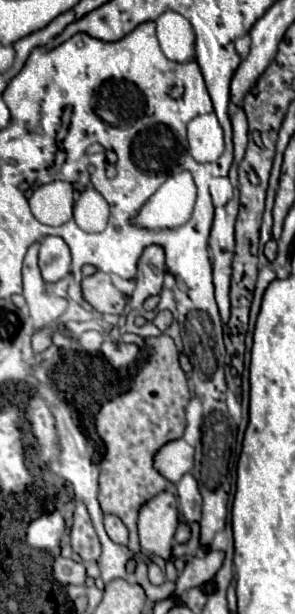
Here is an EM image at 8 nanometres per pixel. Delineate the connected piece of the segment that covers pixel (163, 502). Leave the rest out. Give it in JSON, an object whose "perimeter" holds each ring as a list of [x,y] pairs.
{"perimeter":[[[160,492],[140,510],[138,532],[140,546],[166,560],[166,578],[176,580],[176,568],[172,562],[172,538],[178,526],[178,502],[172,492]]]}

